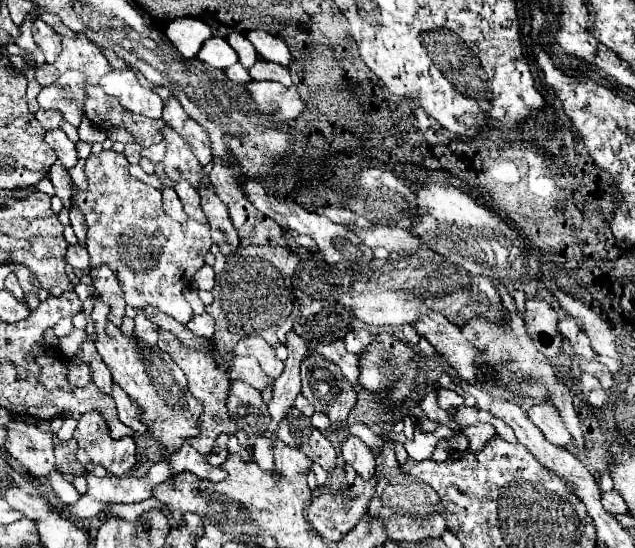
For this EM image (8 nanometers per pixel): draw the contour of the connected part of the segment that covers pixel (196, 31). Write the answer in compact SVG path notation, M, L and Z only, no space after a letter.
M180 17L172 19L166 25L164 33L186 59L192 59L196 57L204 41L212 37L212 27L198 17Z

